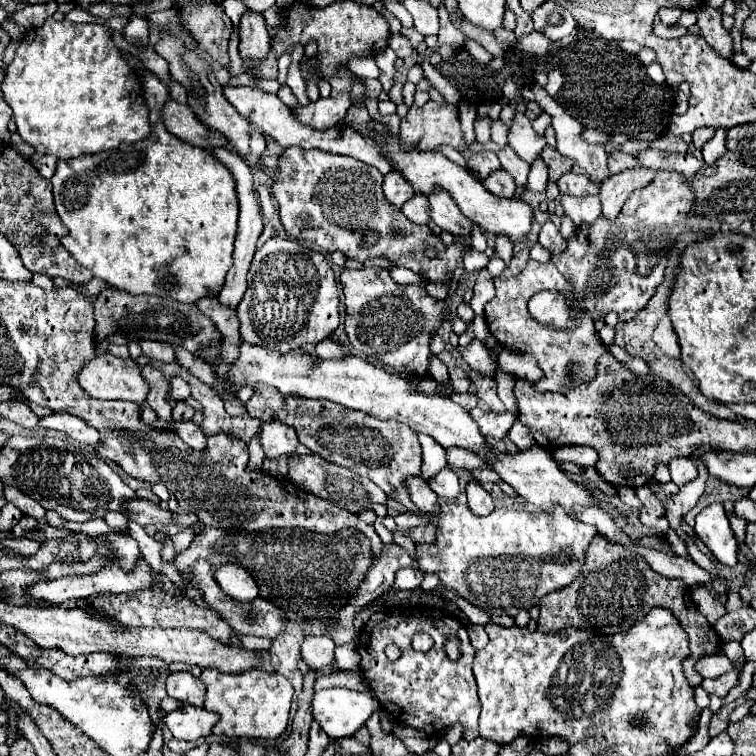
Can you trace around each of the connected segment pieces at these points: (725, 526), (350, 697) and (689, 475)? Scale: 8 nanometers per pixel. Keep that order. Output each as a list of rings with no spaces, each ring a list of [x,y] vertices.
[[[721,504],[707,506],[695,520],[699,540],[709,548],[717,562],[737,566],[737,538]]]
[[[327,688],[313,696],[311,714],[321,730],[337,740],[353,736],[375,710],[379,710],[379,700],[371,692]]]
[[[673,458],[669,462],[669,470],[671,470],[671,480],[677,486],[683,486],[697,478],[697,468],[691,458]]]

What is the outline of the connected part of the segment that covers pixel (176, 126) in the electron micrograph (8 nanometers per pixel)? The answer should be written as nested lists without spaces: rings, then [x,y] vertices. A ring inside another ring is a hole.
[[[169,100],[163,108],[161,118],[167,130],[183,142],[189,142],[201,148],[227,148],[227,140],[219,132],[211,134],[211,130],[195,118],[193,110],[187,104]]]

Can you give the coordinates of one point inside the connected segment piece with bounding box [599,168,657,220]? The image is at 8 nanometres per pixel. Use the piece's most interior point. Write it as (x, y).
(616, 189)

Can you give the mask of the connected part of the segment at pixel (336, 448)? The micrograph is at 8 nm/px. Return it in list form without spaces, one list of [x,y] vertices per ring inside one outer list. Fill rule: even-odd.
[[[271,386],[251,388],[253,396],[245,402],[245,410],[253,418],[261,422],[279,420],[295,428],[299,442],[305,444],[311,454],[317,454],[333,464],[353,470],[363,478],[373,480],[391,500],[403,504],[409,510],[415,510],[415,504],[411,502],[405,488],[407,476],[421,476],[421,446],[415,430],[395,420],[379,420],[357,410],[345,410],[343,406],[329,400],[283,396]]]

